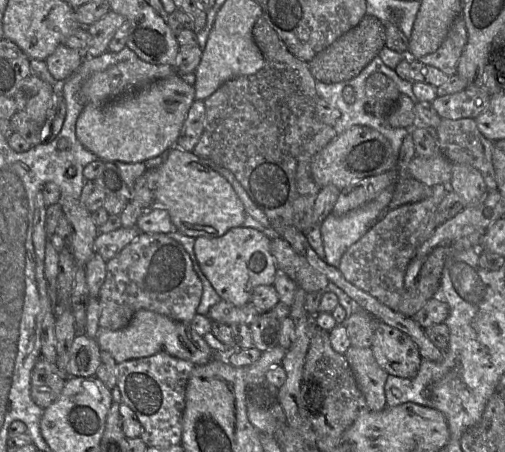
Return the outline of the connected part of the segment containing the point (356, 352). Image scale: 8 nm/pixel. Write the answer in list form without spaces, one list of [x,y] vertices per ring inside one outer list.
[[[351,345],[344,356],[365,397],[368,409],[373,412],[384,410],[386,408],[384,386],[389,374],[377,364],[372,349]]]

